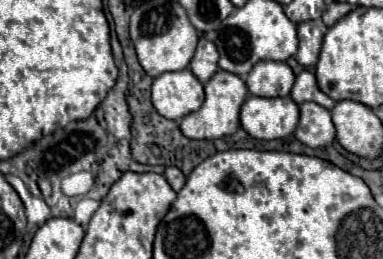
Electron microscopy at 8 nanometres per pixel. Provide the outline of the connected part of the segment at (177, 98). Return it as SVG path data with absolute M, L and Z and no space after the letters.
M191 70L165 72L153 80L151 102L163 118L183 118L199 110L203 100L203 84L193 76Z

